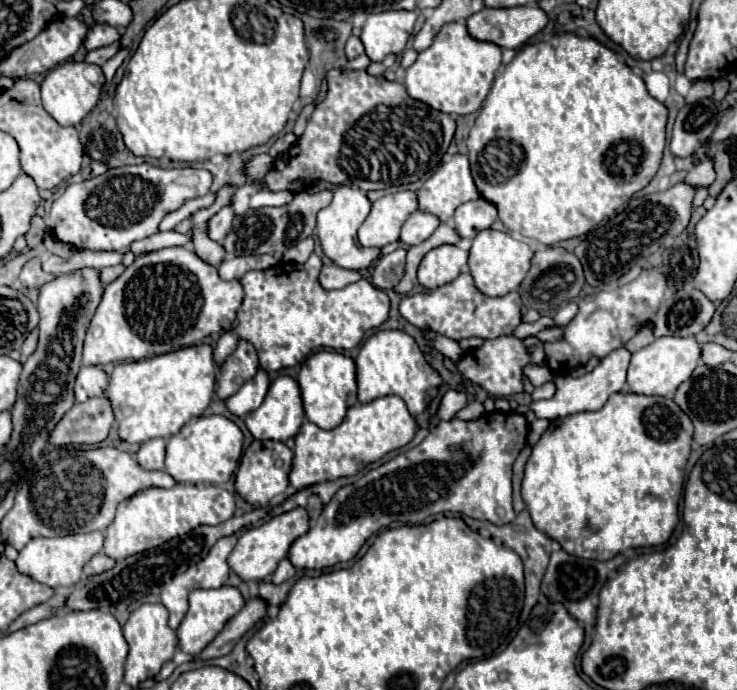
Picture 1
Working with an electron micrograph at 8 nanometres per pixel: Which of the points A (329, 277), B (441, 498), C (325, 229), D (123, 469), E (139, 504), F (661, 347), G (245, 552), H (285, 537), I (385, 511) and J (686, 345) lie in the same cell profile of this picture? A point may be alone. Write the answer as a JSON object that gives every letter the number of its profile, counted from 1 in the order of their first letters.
{"A":1,"B":2,"C":3,"D":4,"E":5,"F":6,"G":7,"H":7,"I":2,"J":6}

